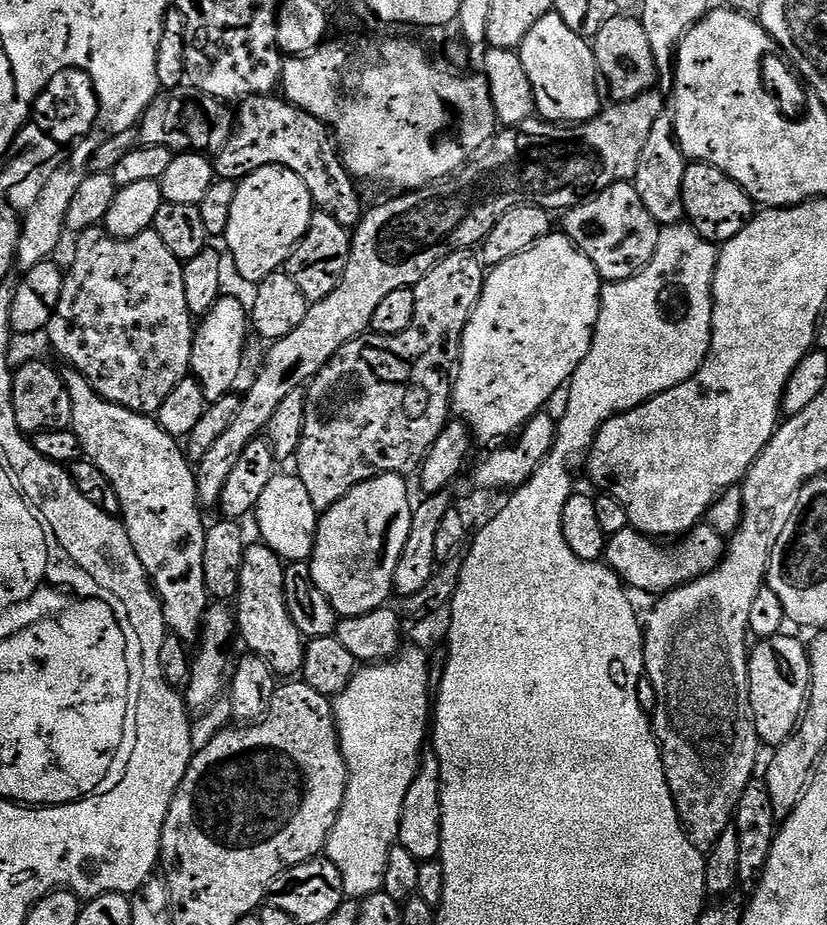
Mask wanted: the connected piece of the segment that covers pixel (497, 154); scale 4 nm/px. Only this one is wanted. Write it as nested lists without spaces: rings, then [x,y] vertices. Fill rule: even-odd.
[[[645,94],[634,98],[633,100],[622,100],[612,102],[601,107],[600,112],[594,118],[583,122],[573,123],[571,126],[565,126],[560,122],[549,122],[543,118],[533,118],[505,127],[503,130],[497,131],[492,137],[490,143],[473,159],[464,165],[459,172],[455,173],[447,180],[438,180],[434,184],[428,184],[424,188],[417,188],[411,192],[396,194],[393,200],[388,200],[385,204],[380,204],[376,209],[365,211],[361,221],[356,225],[352,232],[352,249],[350,250],[350,262],[346,262],[346,274],[342,274],[342,282],[338,282],[338,290],[334,290],[334,294],[326,294],[326,298],[309,303],[306,318],[302,318],[302,326],[298,326],[298,330],[290,330],[290,334],[286,334],[286,338],[275,341],[271,345],[272,348],[268,352],[268,357],[264,360],[264,365],[260,368],[260,373],[256,376],[256,381],[248,388],[248,393],[240,396],[240,409],[234,418],[234,422],[230,422],[230,426],[226,426],[226,431],[219,436],[218,442],[214,442],[214,446],[210,446],[210,450],[206,450],[206,454],[202,454],[202,458],[195,465],[196,473],[196,497],[200,500],[201,509],[215,509],[222,498],[222,490],[226,487],[226,481],[230,479],[230,473],[234,471],[234,465],[238,462],[238,458],[242,458],[242,450],[246,450],[246,446],[250,446],[250,442],[254,442],[267,429],[269,422],[274,418],[274,414],[278,410],[278,406],[282,406],[282,400],[286,398],[286,394],[303,389],[305,385],[320,373],[321,370],[330,362],[330,358],[334,358],[338,354],[338,350],[342,350],[342,346],[346,346],[351,340],[357,340],[359,336],[365,335],[371,329],[372,319],[374,318],[374,310],[378,310],[378,306],[382,303],[382,298],[386,298],[386,294],[390,294],[390,290],[402,290],[403,288],[412,288],[421,280],[431,268],[438,262],[442,262],[442,258],[446,258],[454,250],[472,250],[477,247],[490,234],[490,230],[494,230],[494,226],[498,222],[498,218],[502,218],[502,214],[506,214],[506,210],[517,208],[523,204],[536,204],[539,208],[549,210],[567,210],[585,204],[591,196],[597,196],[602,190],[606,190],[615,184],[623,184],[632,182],[636,179],[636,171],[638,170],[638,162],[642,158],[642,150],[646,147],[646,141],[650,138],[650,130],[654,130],[654,122],[658,122],[660,116],[665,115],[664,100],[660,96],[652,96],[653,94]]]

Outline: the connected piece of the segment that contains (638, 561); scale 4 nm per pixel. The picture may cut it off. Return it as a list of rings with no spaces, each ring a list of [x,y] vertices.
[[[706,522],[696,525],[690,532],[679,537],[677,548],[663,548],[651,536],[645,536],[637,528],[627,527],[618,530],[618,534],[608,537],[608,547],[604,549],[603,559],[609,568],[624,581],[629,589],[649,592],[652,598],[659,598],[665,592],[671,592],[680,584],[705,576],[717,567],[726,551],[726,540]]]

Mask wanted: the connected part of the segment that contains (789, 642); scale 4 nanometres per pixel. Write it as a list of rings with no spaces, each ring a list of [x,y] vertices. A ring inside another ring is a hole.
[[[781,634],[761,639],[760,644],[751,649],[748,658],[748,685],[750,686],[750,706],[752,721],[756,723],[756,733],[765,745],[779,746],[786,743],[796,731],[808,702],[810,686],[810,662],[805,641]]]

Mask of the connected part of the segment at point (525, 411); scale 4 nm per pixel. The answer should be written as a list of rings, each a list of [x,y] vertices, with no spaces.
[[[560,230],[553,231],[551,234],[542,237],[530,250],[526,250],[514,258],[506,258],[506,262],[495,265],[485,275],[484,289],[480,295],[480,300],[472,312],[472,317],[468,319],[467,326],[464,327],[462,342],[460,343],[460,363],[455,369],[454,383],[452,385],[452,408],[455,415],[472,429],[472,434],[477,445],[492,443],[492,445],[495,445],[497,442],[507,441],[509,438],[523,432],[526,425],[533,418],[541,415],[547,409],[544,407],[547,406],[548,399],[559,388],[561,391],[567,385],[568,381],[571,380],[574,370],[578,370],[582,358],[586,358],[586,354],[592,345],[592,335],[596,332],[596,323],[598,322],[598,314],[600,313],[601,287],[602,281],[598,270],[594,266],[594,262],[590,262],[590,258],[586,258],[586,254],[582,249]]]

